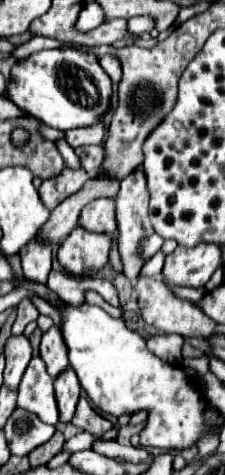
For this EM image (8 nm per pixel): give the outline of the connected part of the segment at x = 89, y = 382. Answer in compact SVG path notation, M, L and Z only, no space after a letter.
M22 278L20 288L44 298L62 318L62 334L70 350L70 366L74 368L80 386L90 400L106 414L120 416L124 412L148 410L150 418L140 432L144 448L156 446L162 450L182 450L198 442L204 430L204 394L196 382L186 378L178 364L166 364L146 348L146 340L132 332L124 320L108 316L102 308L90 304L68 304L54 294L46 284Z

